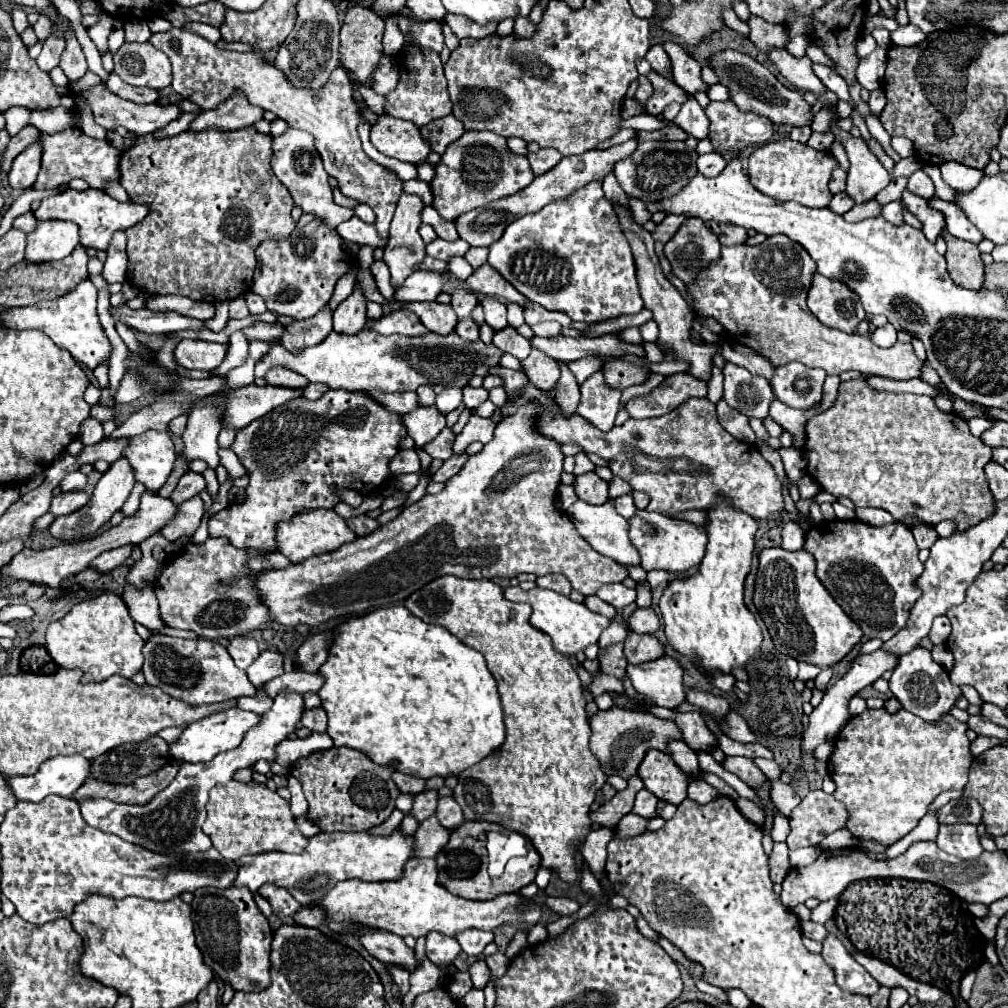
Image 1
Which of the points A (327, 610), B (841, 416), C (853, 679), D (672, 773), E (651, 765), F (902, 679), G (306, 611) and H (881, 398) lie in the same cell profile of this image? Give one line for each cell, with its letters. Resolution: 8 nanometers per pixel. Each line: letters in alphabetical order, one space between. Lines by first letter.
A G
B H
C
D E
F

